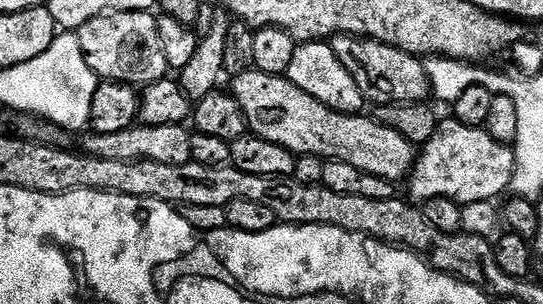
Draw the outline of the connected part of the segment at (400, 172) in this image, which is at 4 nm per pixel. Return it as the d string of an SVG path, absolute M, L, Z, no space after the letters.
M259 71L232 77L231 94L245 115L248 131L275 142L294 156L319 156L326 162L341 160L355 170L375 174L384 180L404 181L417 163L418 149L403 134L395 134L372 115L337 112L323 102L311 98L285 76L272 76Z

